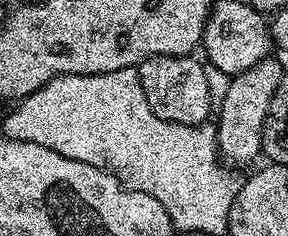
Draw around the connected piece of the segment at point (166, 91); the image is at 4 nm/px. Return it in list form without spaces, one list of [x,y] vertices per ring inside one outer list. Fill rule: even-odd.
[[[148,55],[142,63],[138,64],[139,80],[145,89],[145,97],[149,101],[149,109],[153,109],[153,113],[157,117],[187,126],[199,126],[208,122],[209,117],[207,117],[207,114],[210,111],[212,114],[213,100],[207,84],[207,67],[202,62],[200,63],[191,55]]]

